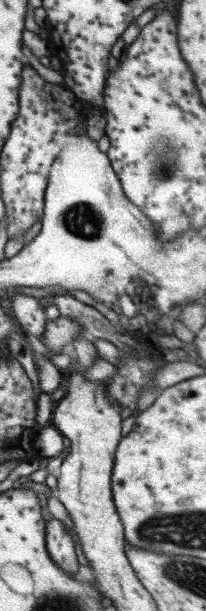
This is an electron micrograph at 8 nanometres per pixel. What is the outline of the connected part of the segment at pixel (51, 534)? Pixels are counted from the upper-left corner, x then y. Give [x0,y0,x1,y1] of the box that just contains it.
[45,517,77,574]

